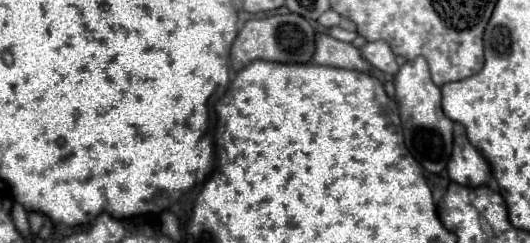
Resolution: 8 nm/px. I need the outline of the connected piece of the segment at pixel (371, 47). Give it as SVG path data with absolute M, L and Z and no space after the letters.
M382 40L378 42L366 42L362 48L360 48L360 56L364 60L368 60L376 70L384 72L384 74L390 74L394 76L398 72L398 64L396 64L396 58L390 50L390 46Z

